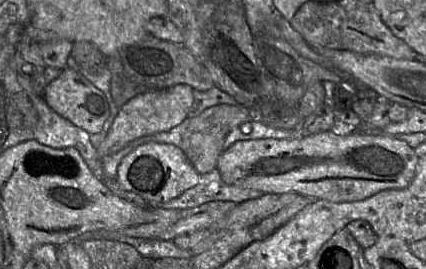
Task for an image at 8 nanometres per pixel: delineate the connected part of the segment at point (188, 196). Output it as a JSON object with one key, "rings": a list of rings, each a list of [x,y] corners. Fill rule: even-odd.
{"rings":[[[214,169],[208,173],[200,174],[198,183],[177,198],[160,206],[149,203],[147,208],[157,207],[166,210],[182,210],[198,207],[212,201],[232,201],[239,204],[261,197],[263,194],[254,189],[241,188],[224,183],[219,171]]]}

